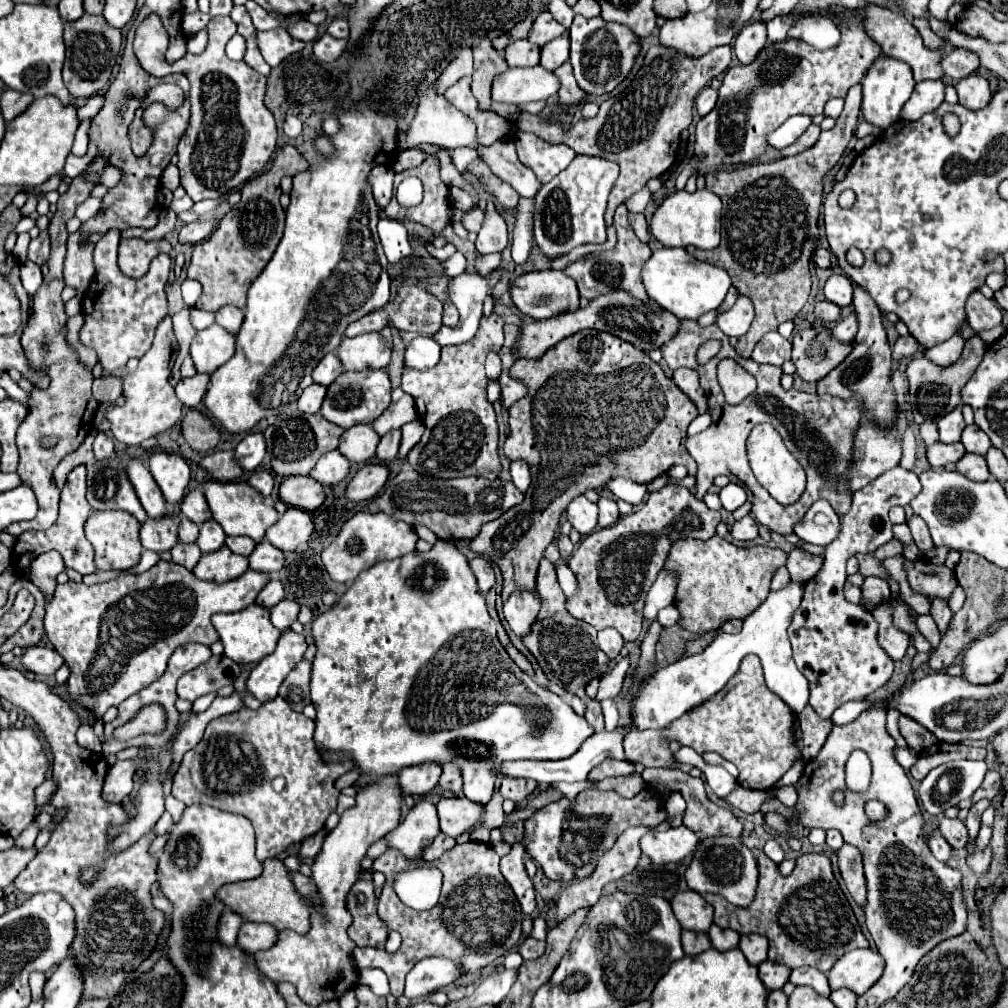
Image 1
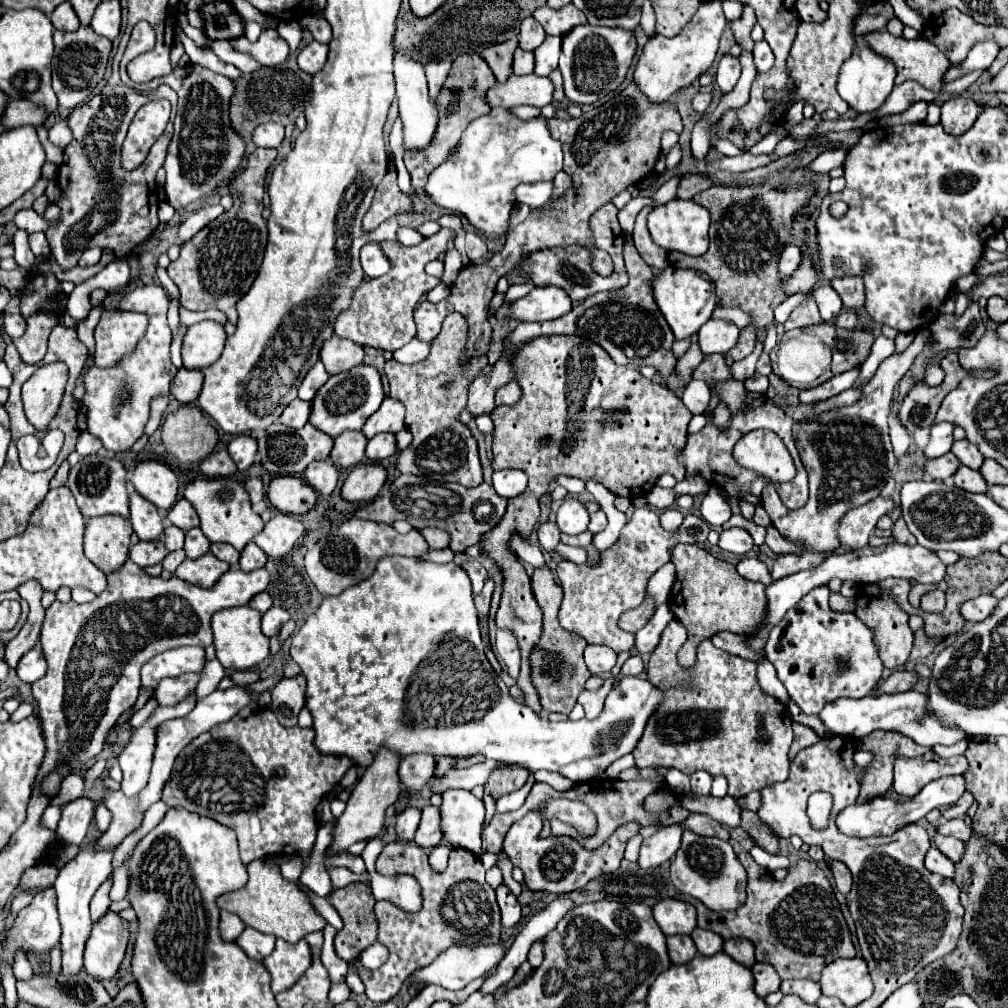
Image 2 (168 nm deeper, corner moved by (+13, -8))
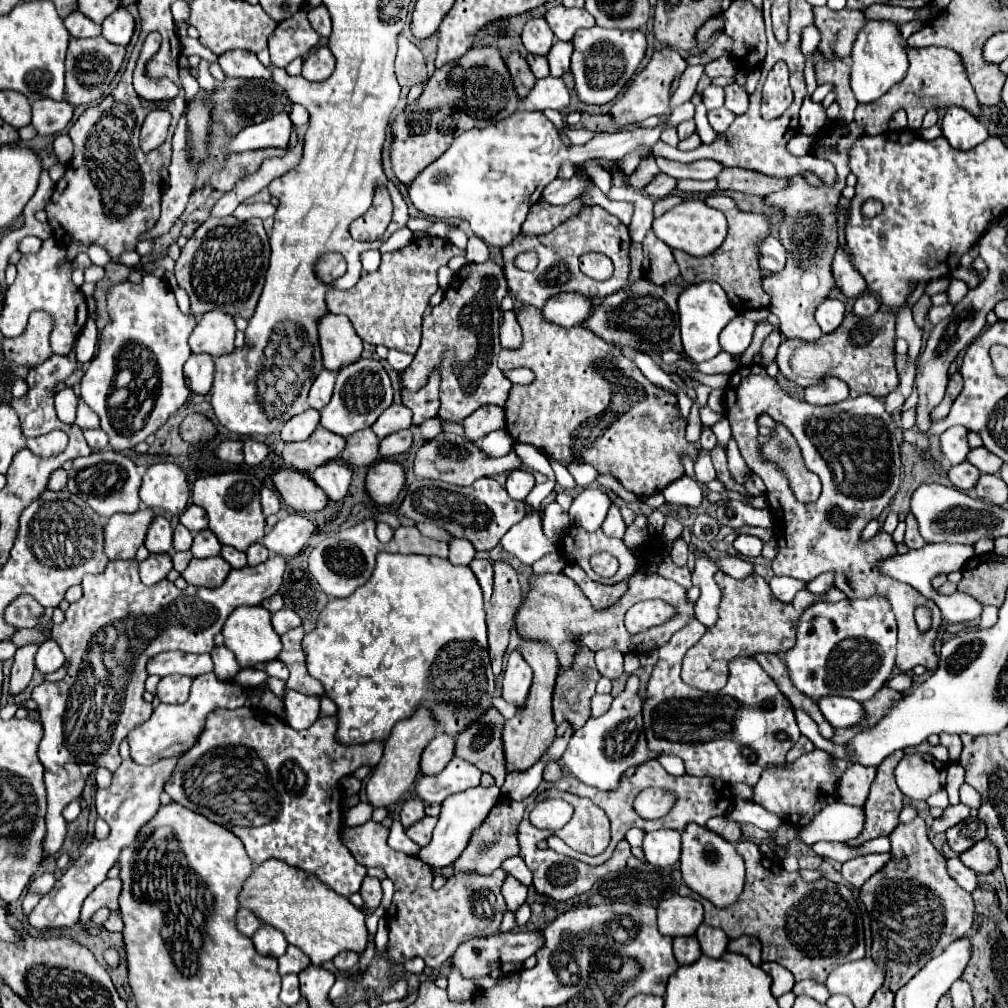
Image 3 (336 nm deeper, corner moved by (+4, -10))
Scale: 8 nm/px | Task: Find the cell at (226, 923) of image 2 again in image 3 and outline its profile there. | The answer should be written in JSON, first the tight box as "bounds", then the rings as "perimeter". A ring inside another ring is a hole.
{"bounds":[236,908,260,936],"perimeter":[[[240,908],[238,914],[236,914],[236,928],[240,930],[240,934],[244,936],[252,936],[258,928],[260,928],[260,920],[246,908]]]}

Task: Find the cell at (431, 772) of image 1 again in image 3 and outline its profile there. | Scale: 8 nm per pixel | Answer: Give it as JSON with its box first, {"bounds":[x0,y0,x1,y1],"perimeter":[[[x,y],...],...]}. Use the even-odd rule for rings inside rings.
{"bounds":[420,734,454,774],"perimeter":[[[438,734],[422,752],[420,758],[420,774],[438,774],[454,756],[454,738],[446,734]]]}

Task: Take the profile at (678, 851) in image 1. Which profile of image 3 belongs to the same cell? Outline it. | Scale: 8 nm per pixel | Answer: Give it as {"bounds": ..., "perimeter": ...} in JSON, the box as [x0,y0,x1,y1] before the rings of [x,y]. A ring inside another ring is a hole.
{"bounds":[644,830,682,866],"perimeter":[[[656,830],[648,832],[644,838],[644,856],[652,866],[672,866],[680,858],[682,836],[676,830]]]}

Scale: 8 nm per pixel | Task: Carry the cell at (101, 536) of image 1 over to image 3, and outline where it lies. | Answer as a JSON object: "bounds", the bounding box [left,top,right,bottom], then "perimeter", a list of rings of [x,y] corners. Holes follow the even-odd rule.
{"bounds":[104,510,154,560],"perimeter":[[[138,510],[134,514],[116,514],[104,526],[104,554],[108,560],[132,560],[144,544],[146,530],[154,518],[154,510]]]}

